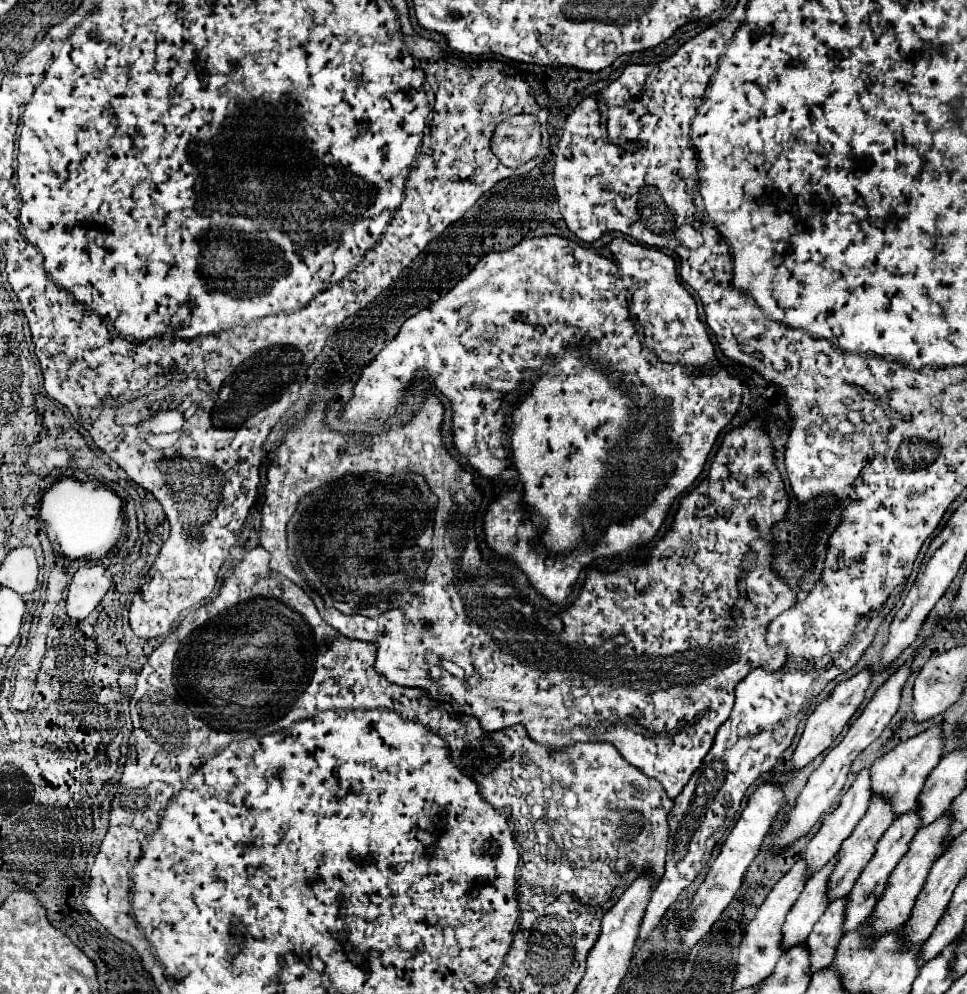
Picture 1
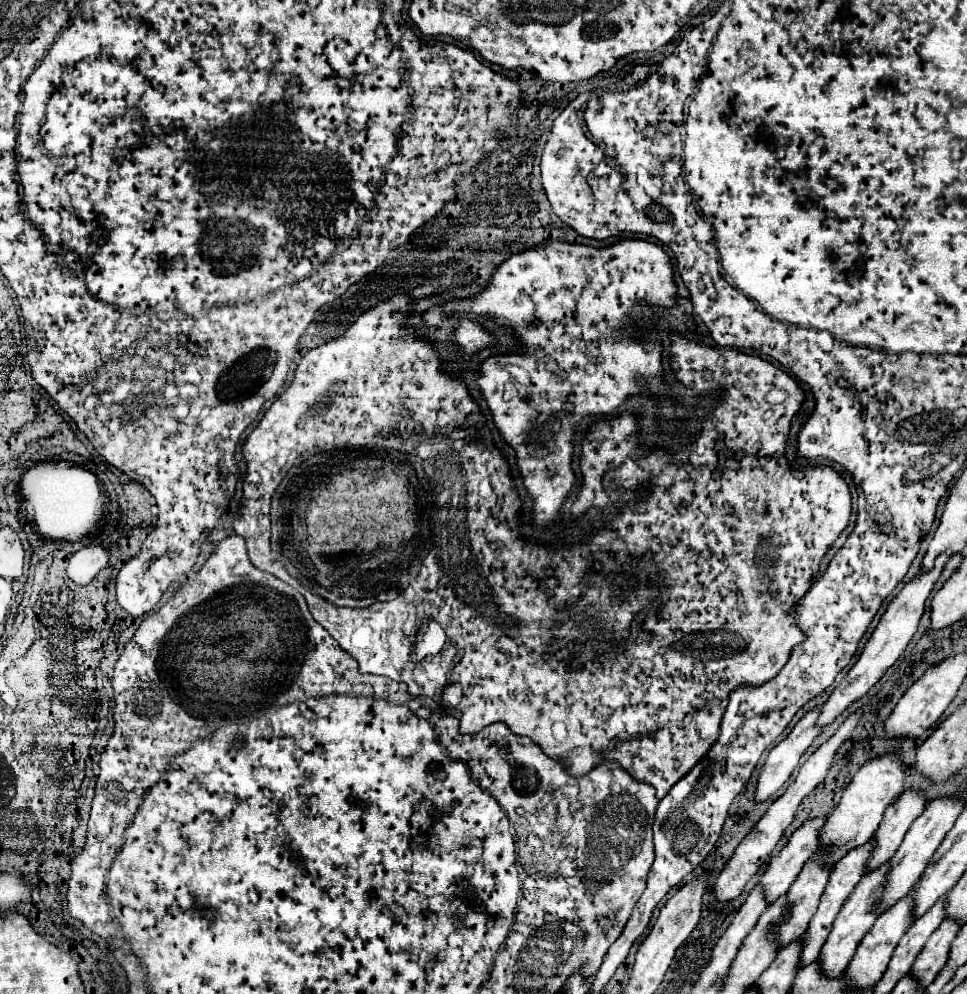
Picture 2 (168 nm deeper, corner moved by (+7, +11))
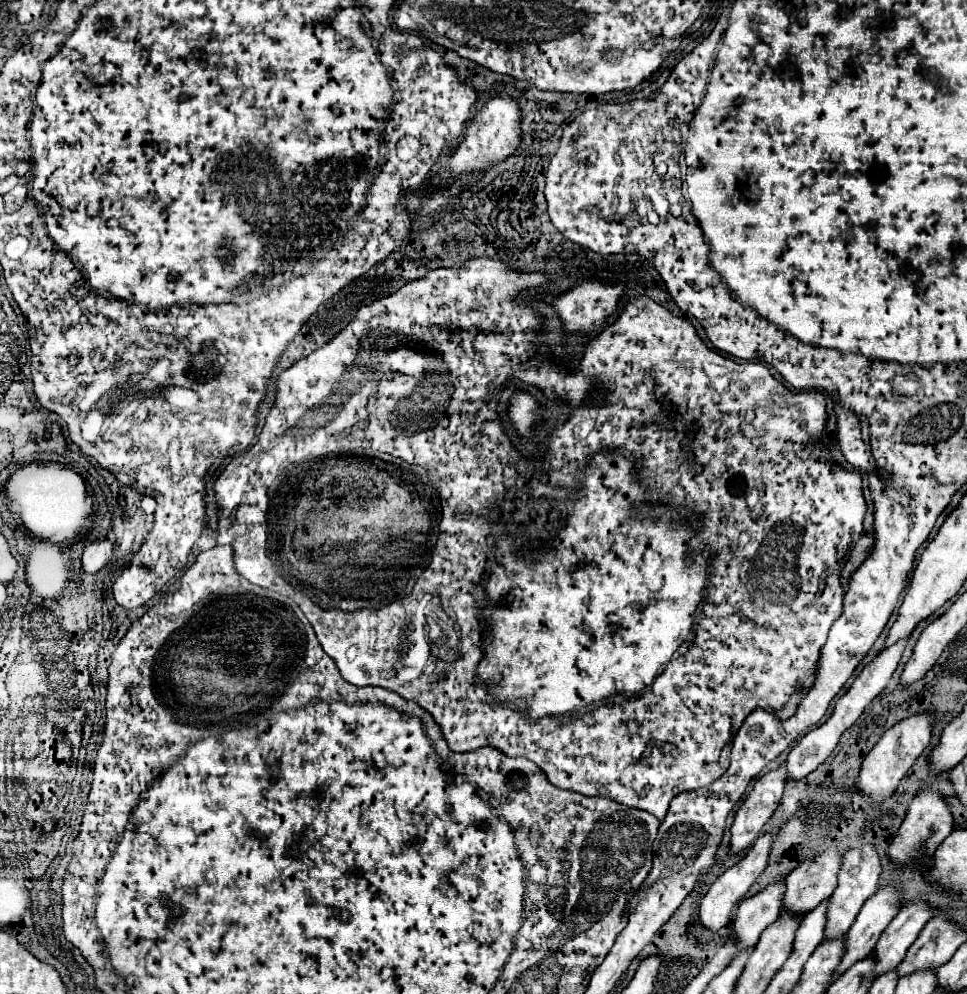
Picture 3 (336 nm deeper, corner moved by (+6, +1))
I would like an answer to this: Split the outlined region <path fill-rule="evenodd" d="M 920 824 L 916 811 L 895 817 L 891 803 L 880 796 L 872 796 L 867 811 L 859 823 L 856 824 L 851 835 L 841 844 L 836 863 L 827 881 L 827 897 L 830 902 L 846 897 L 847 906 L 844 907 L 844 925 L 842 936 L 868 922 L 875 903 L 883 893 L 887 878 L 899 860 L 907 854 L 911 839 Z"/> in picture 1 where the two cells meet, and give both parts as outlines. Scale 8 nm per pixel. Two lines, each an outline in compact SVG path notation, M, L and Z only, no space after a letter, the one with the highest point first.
M872 796L867 811L864 812L863 817L856 824L851 835L843 841L838 856L835 857L836 863L827 881L827 897L830 899L830 902L846 897L849 891L851 891L860 872L863 871L863 868L867 866L867 863L869 863L869 860L875 854L877 841L879 841L884 831L887 831L894 819L896 817L888 799Z
M910 811L894 819L887 831L884 831L883 835L879 838L879 841L876 843L875 854L871 857L867 866L863 868L863 871L860 872L855 885L853 885L853 888L851 888L851 891L846 896L847 906L844 907L842 936L850 934L850 931L858 930L860 925L868 922L872 909L875 909L875 903L877 903L879 896L884 891L888 876L895 869L895 866L899 864L899 860L907 854L911 839L913 839L915 832L917 832L919 824L920 819L917 812Z

